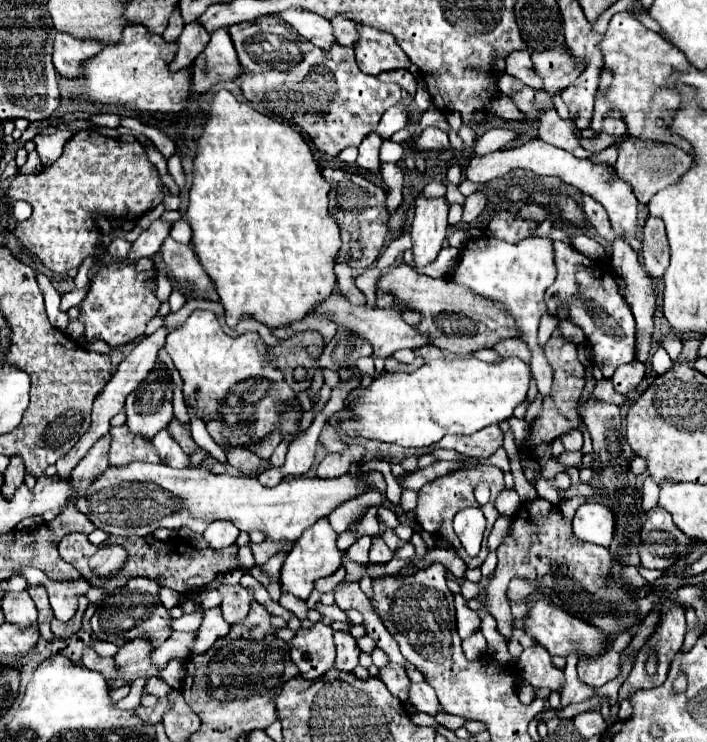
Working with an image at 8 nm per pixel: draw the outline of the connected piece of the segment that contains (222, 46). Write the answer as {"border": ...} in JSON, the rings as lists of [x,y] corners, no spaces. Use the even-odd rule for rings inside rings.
{"border":[[[216,29],[206,49],[194,59],[192,89],[196,93],[206,93],[214,83],[234,79],[238,77],[238,73],[240,73],[240,63],[228,31]],[[200,63],[204,63],[202,71],[200,71]]]}

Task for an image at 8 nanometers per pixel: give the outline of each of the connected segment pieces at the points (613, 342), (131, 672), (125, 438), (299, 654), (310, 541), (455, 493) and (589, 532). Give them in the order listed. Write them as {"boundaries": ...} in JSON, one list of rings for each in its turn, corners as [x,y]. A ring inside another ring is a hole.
{"boundaries":[[[[554,241],[554,263],[556,263],[556,281],[546,289],[544,303],[550,315],[556,315],[560,307],[566,307],[568,321],[582,327],[590,347],[594,365],[602,369],[604,377],[610,379],[612,373],[636,359],[636,339],[634,339],[634,321],[630,305],[624,301],[618,283],[604,261],[594,261],[580,251],[576,251],[570,243]]],[[[132,641],[118,649],[114,655],[116,663],[116,679],[110,683],[110,689],[118,689],[122,685],[132,683],[138,677],[152,677],[152,663],[148,661],[148,653],[152,653],[152,645],[146,641]]],[[[126,425],[112,427],[110,435],[112,435],[110,451],[108,451],[110,467],[126,467],[134,461],[160,463],[160,459],[156,457],[156,451],[152,449],[152,443],[144,437],[132,437]]],[[[318,621],[308,629],[298,629],[296,635],[288,641],[290,657],[296,661],[304,679],[316,679],[334,667],[334,641],[332,627]]],[[[320,517],[312,527],[308,527],[302,533],[302,537],[294,543],[294,549],[288,555],[288,561],[284,561],[284,567],[280,573],[282,591],[288,591],[300,599],[308,599],[310,591],[314,589],[314,581],[318,577],[332,575],[342,565],[344,551],[336,547],[336,541],[338,541],[338,533],[330,527],[328,517]]],[[[498,467],[462,469],[462,471],[454,471],[454,473],[448,473],[448,475],[436,477],[434,481],[426,483],[426,485],[418,491],[418,505],[416,505],[416,509],[414,509],[414,517],[416,517],[418,525],[420,525],[420,527],[424,527],[424,531],[426,531],[426,533],[434,535],[434,533],[438,533],[440,525],[446,521],[446,539],[454,545],[454,549],[456,549],[458,557],[460,557],[460,559],[464,559],[464,561],[466,561],[466,565],[468,565],[470,569],[480,567],[480,565],[484,563],[484,559],[486,559],[486,555],[488,555],[488,543],[486,543],[484,551],[480,551],[480,553],[478,553],[478,557],[470,557],[470,555],[464,551],[462,543],[458,541],[458,537],[456,537],[456,533],[454,533],[454,529],[452,529],[454,513],[458,513],[458,509],[464,509],[464,507],[480,507],[480,509],[484,511],[484,515],[486,515],[486,521],[488,521],[488,527],[486,527],[486,535],[488,535],[488,533],[490,533],[490,529],[492,529],[492,525],[494,525],[494,521],[500,517],[500,513],[496,511],[494,501],[496,501],[496,497],[504,491],[504,479],[502,479],[502,475],[504,475],[504,473],[502,473],[502,469],[498,469]],[[480,481],[486,481],[486,483],[490,485],[490,493],[492,493],[492,497],[490,497],[490,501],[488,501],[486,505],[480,505],[480,503],[474,499],[474,487],[476,487]]],[[[586,501],[574,515],[572,531],[580,541],[608,547],[614,533],[614,515],[606,505],[598,501]]]]}

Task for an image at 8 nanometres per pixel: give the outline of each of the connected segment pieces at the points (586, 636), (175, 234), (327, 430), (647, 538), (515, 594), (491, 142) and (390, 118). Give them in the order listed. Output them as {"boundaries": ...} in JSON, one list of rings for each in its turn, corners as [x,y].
{"boundaries":[[[[538,597],[532,603],[532,607],[530,607],[530,611],[528,611],[526,619],[524,619],[522,629],[538,645],[542,645],[550,655],[562,655],[562,657],[566,657],[570,651],[574,651],[574,653],[578,653],[582,657],[598,655],[598,653],[602,653],[602,649],[606,645],[606,639],[608,639],[608,635],[604,635],[600,629],[596,629],[590,623],[580,621],[578,617],[566,613],[558,605],[552,605],[552,601],[546,599],[546,597]]],[[[180,219],[180,221],[176,221],[176,223],[172,225],[170,237],[172,237],[174,241],[178,241],[178,243],[188,245],[190,239],[192,239],[192,229],[190,229],[190,225],[188,225],[184,219]]],[[[326,425],[324,429],[322,429],[322,433],[320,433],[320,441],[322,441],[322,445],[326,447],[326,451],[340,451],[340,449],[344,449],[344,443],[338,439],[338,435],[336,435],[336,429],[332,427],[332,425]]],[[[660,507],[646,513],[640,537],[640,561],[648,569],[666,569],[680,555],[680,547],[688,543],[688,537],[672,523],[670,513]]],[[[512,579],[508,585],[508,599],[516,601],[516,599],[524,599],[526,595],[532,595],[536,591],[536,583],[530,579]]],[[[492,129],[492,131],[486,131],[478,141],[476,141],[476,147],[474,147],[474,153],[476,155],[488,155],[496,149],[502,149],[508,141],[516,139],[518,133],[512,131],[512,129]]],[[[396,103],[392,109],[388,109],[382,119],[380,125],[376,129],[378,135],[382,135],[383,139],[389,139],[394,133],[403,129],[408,123],[408,111],[404,103]]]]}

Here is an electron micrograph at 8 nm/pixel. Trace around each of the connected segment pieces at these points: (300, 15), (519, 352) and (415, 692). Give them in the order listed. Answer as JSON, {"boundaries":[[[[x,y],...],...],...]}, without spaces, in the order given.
{"boundaries":[[[[286,9],[286,11],[274,13],[272,17],[286,21],[290,27],[294,27],[298,31],[300,37],[312,41],[316,47],[330,49],[330,45],[336,43],[330,21],[324,17],[318,17],[316,13],[312,13],[308,9]]],[[[502,339],[492,347],[500,357],[520,357],[528,363],[528,347],[520,339]]],[[[410,683],[408,685],[408,697],[410,703],[428,715],[436,715],[438,711],[438,697],[434,693],[434,689],[428,683]]]]}

